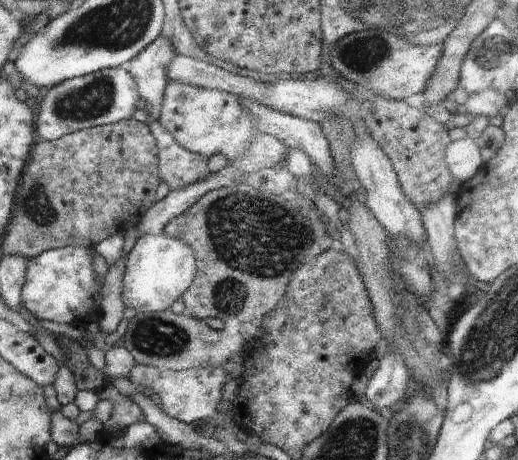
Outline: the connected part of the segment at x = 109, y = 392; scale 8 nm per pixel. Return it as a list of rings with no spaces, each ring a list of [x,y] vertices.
[[[111,383],[98,392],[98,397],[112,403],[112,416],[103,422],[103,430],[110,433],[122,433],[133,423],[145,421],[145,417],[136,402],[123,395]]]

